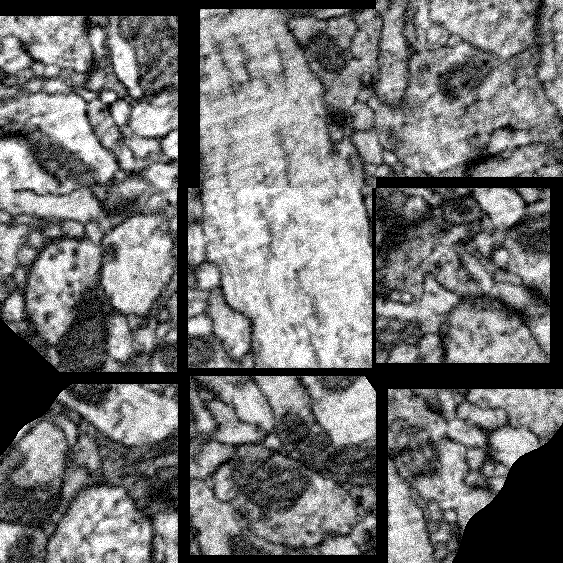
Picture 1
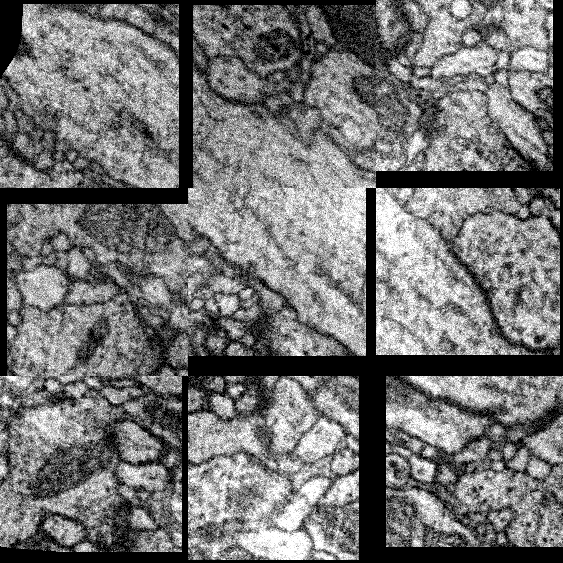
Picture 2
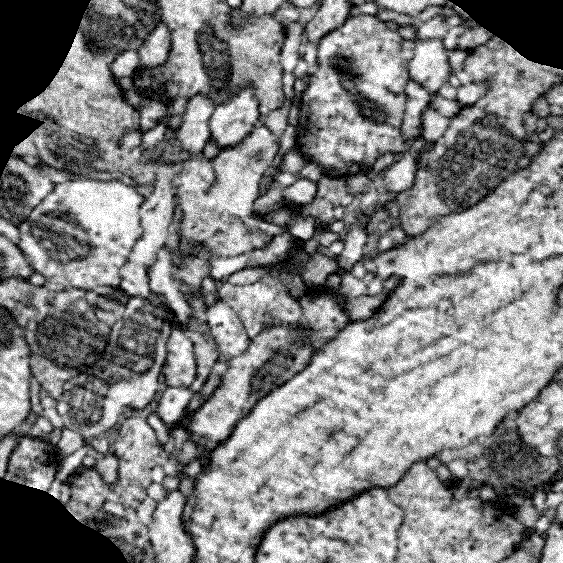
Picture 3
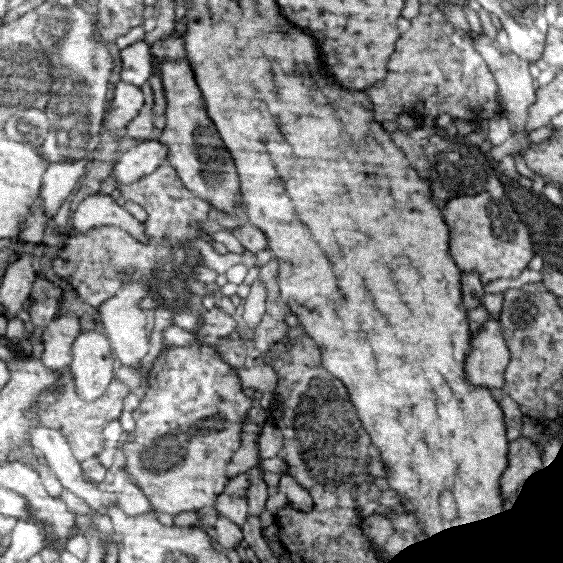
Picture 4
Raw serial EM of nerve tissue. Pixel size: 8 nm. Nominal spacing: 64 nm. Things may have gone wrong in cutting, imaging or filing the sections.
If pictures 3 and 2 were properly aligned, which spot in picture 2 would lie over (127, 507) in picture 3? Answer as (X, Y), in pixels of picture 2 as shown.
(537, 489)

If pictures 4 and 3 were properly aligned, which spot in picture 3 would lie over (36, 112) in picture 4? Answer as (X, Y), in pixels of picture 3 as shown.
(108, 319)

